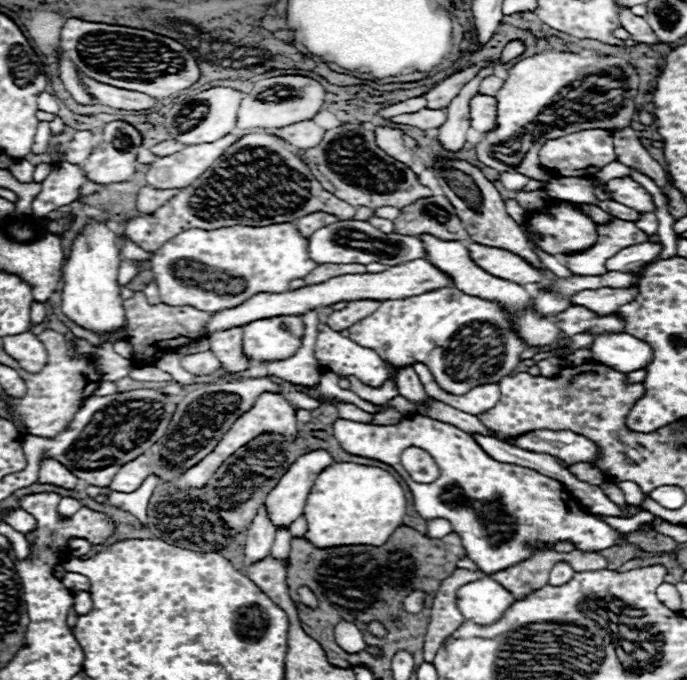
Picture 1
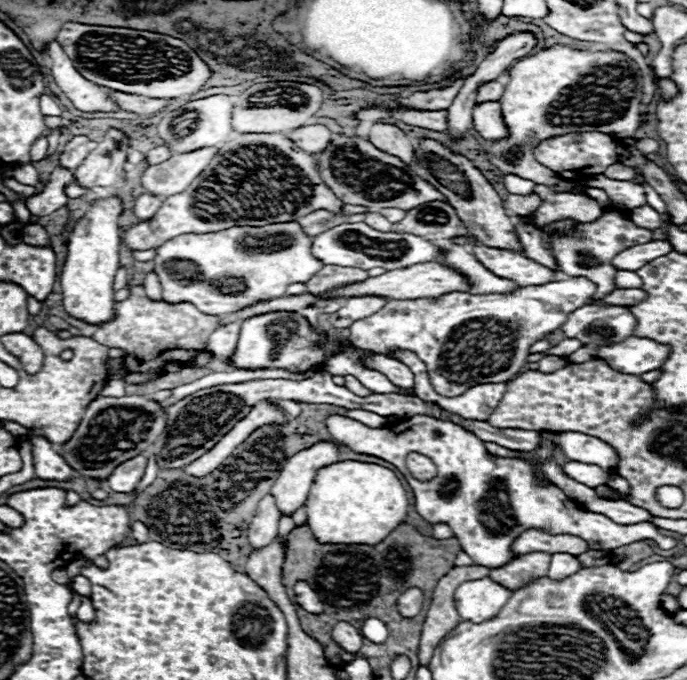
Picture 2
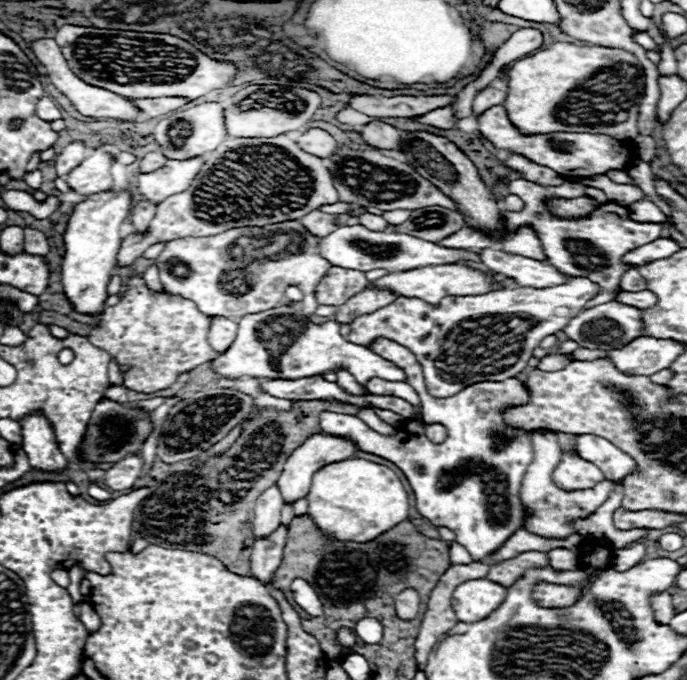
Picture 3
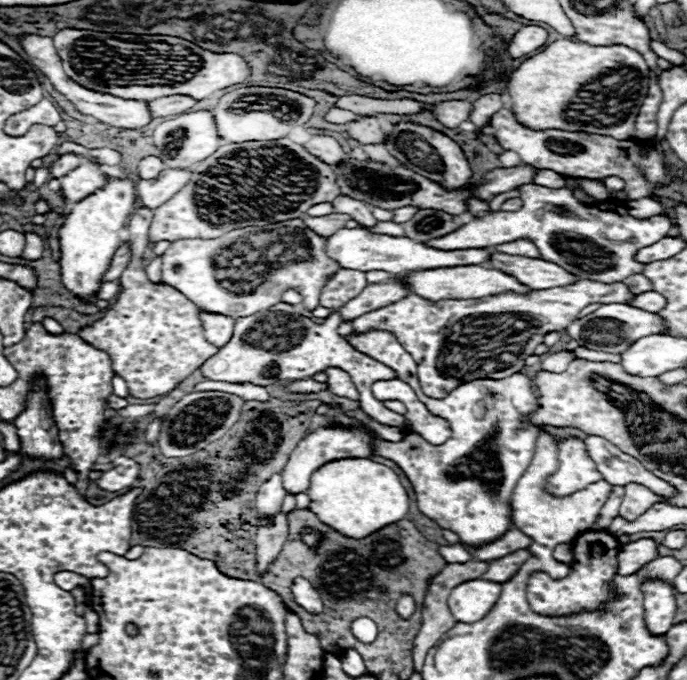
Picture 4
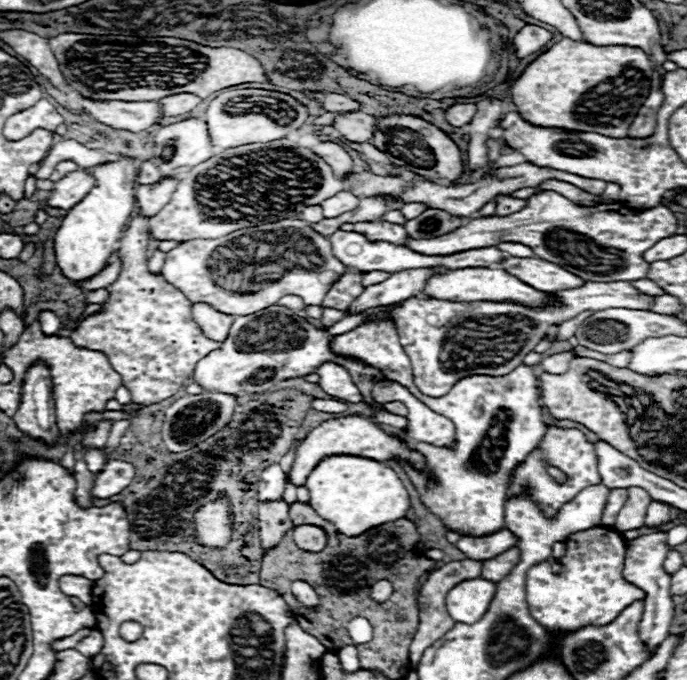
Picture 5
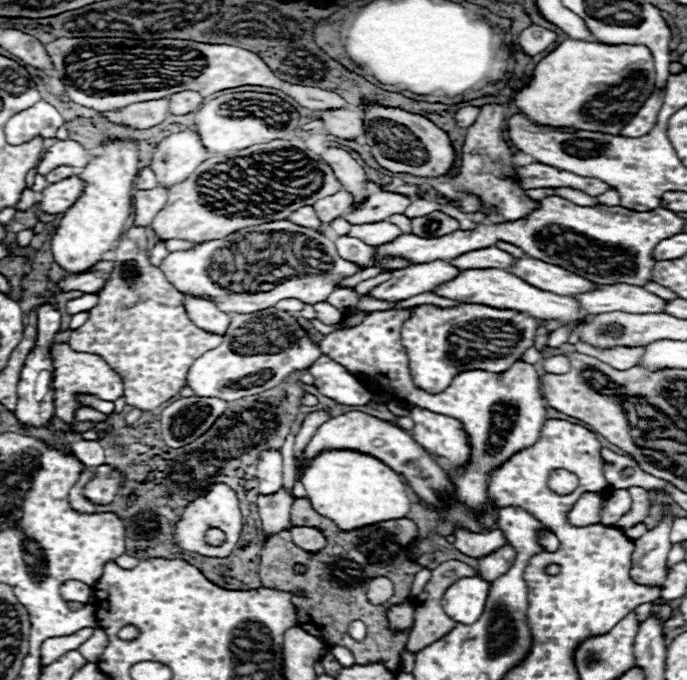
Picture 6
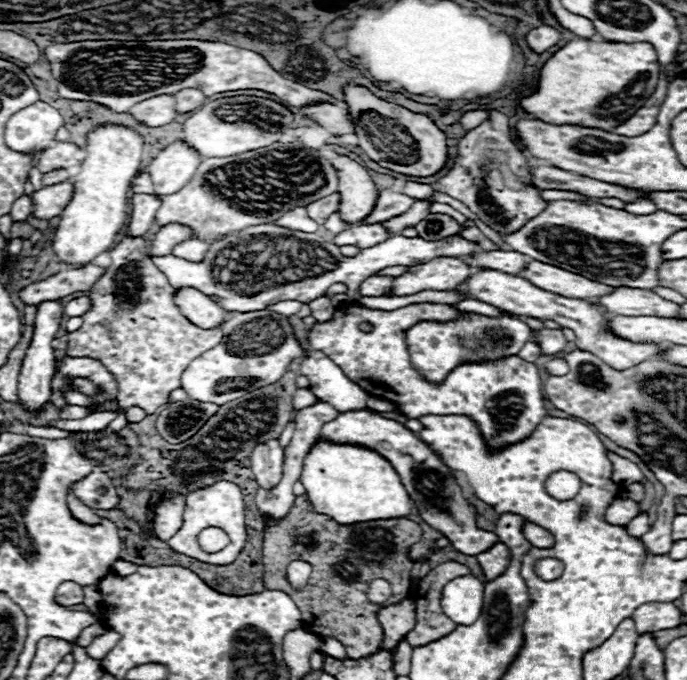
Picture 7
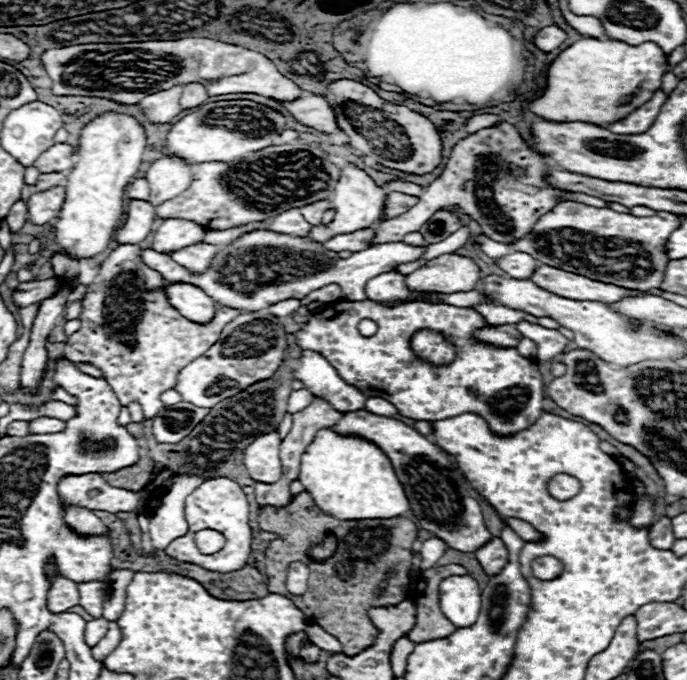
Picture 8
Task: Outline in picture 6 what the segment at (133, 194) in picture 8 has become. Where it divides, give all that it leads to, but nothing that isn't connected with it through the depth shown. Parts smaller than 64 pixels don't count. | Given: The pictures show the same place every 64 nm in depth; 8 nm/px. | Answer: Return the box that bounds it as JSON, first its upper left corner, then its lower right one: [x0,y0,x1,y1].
[134,166,158,190]

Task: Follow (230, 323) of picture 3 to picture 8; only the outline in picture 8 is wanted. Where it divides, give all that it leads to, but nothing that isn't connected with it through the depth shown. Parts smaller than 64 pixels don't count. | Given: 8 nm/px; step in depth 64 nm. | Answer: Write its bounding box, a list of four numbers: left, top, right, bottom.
[164,280,216,324]

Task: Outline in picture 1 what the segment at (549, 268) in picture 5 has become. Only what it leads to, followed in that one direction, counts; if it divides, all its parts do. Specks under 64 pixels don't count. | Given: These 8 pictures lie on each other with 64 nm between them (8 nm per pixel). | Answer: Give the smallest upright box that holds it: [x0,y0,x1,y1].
[468,244,544,286]

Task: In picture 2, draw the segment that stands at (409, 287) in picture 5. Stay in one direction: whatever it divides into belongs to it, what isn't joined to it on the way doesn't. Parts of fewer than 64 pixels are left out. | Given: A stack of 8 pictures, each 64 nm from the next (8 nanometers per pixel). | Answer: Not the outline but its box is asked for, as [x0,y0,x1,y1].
[330,296,388,328]

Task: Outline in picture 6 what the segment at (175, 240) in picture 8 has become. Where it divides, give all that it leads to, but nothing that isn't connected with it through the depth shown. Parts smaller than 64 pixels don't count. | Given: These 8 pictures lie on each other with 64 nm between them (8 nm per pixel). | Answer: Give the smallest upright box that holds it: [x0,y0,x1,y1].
[150,240,168,266]

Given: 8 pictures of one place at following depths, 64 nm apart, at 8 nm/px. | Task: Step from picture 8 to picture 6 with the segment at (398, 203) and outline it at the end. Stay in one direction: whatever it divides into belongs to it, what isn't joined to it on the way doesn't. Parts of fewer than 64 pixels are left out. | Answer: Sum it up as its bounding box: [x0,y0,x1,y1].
[344,190,412,224]

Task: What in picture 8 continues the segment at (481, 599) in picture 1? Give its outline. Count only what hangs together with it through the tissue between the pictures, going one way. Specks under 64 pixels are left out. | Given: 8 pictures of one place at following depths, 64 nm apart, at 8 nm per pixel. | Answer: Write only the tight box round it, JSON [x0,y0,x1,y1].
[440,576,480,628]

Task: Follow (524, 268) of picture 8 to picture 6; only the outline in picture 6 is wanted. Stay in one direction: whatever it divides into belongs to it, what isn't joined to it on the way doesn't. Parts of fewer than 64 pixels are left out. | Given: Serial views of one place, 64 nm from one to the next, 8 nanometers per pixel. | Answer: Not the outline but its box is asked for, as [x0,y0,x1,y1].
[452,246,516,268]

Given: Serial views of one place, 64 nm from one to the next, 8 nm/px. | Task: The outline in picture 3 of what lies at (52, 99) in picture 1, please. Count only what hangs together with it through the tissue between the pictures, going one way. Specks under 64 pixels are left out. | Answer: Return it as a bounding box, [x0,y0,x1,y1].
[36,96,60,122]

